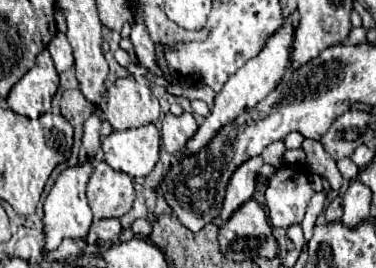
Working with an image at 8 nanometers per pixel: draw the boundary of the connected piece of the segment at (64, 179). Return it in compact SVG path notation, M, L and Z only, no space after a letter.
M85 159L77 167L65 169L59 175L59 179L55 181L53 189L49 191L47 201L45 201L45 217L43 217L45 235L47 235L47 239L45 239L47 251L55 249L67 237L71 237L71 239L87 237L87 231L91 225L91 209L89 209L87 199L85 199L85 187L87 187L87 181L91 175L91 163L93 163L91 159Z

